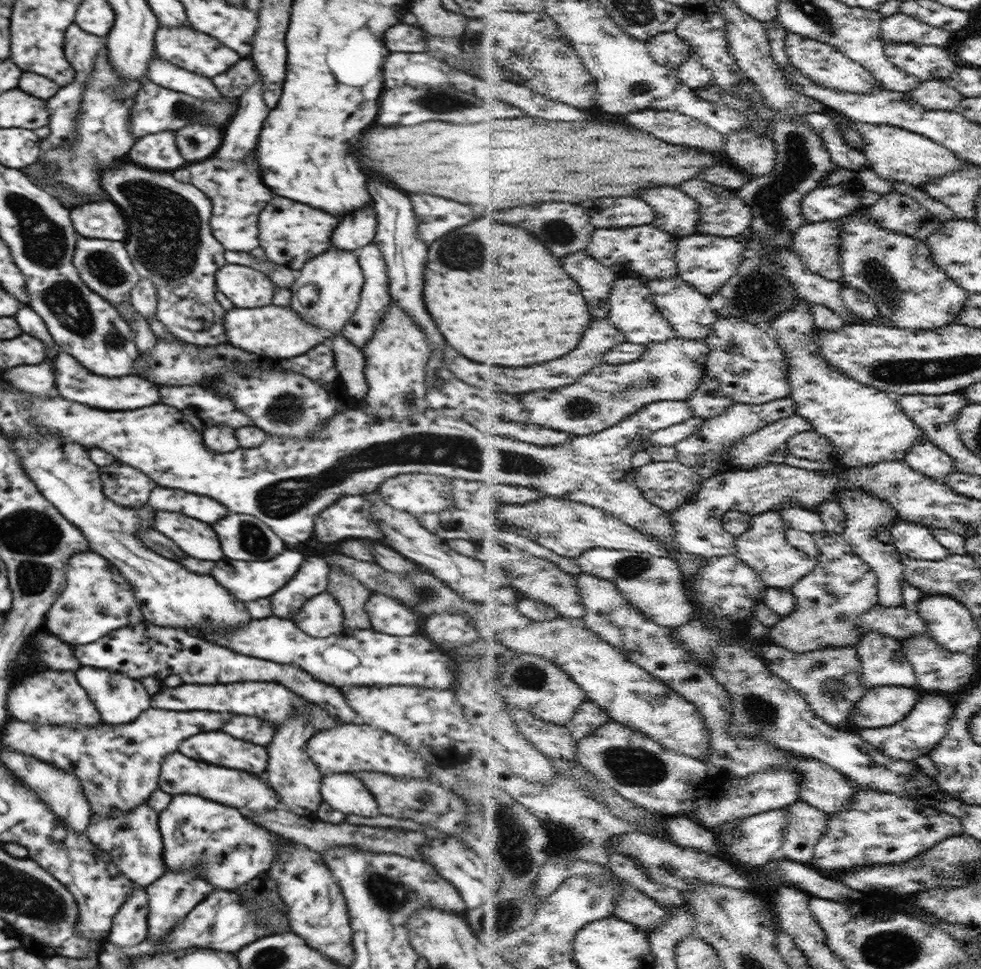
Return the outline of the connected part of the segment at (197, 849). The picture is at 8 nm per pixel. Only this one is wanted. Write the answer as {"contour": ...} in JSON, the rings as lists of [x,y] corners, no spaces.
{"contour":[[[194,794],[173,796],[159,815],[159,832],[168,869],[196,869],[216,889],[225,891],[235,890],[257,874],[267,872],[279,854],[274,846],[274,839],[280,838],[278,835],[250,820],[236,808]]]}

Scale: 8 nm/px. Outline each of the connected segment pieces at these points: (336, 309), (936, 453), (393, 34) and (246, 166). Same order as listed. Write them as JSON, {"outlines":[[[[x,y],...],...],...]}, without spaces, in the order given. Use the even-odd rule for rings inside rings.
{"outlines":[[[[326,250],[304,263],[291,286],[290,308],[306,323],[327,332],[330,338],[340,335],[346,323],[359,308],[364,273],[356,252],[352,250]]],[[[928,440],[917,442],[906,459],[914,470],[919,470],[936,481],[944,482],[945,476],[956,469],[951,455]]],[[[400,22],[384,34],[384,44],[391,53],[418,53],[426,52],[426,42],[422,36],[422,29],[414,28],[408,22]]],[[[256,152],[246,162],[225,161],[210,158],[204,162],[197,161],[188,168],[191,172],[191,183],[204,191],[212,201],[210,228],[214,238],[225,248],[234,252],[250,252],[259,247],[259,214],[272,200],[272,192],[260,182],[256,172]]]]}

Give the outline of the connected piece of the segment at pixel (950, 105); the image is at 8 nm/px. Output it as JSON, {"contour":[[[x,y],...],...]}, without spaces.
{"contour":[[[943,79],[923,81],[923,86],[912,92],[920,104],[927,106],[930,110],[954,111],[963,100],[963,95],[954,90]]]}

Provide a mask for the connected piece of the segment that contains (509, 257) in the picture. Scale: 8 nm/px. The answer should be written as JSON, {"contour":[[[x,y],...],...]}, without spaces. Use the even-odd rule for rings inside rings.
{"contour":[[[488,220],[460,226],[428,246],[424,304],[446,342],[462,356],[480,364],[532,366],[562,358],[580,346],[592,324],[592,312],[582,286],[566,272],[552,249],[528,228]]]}

